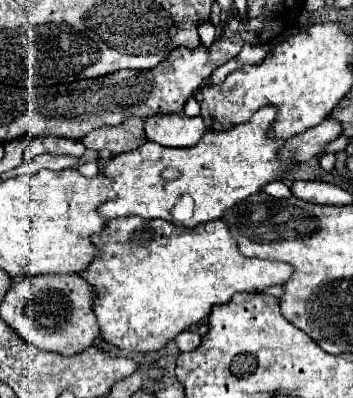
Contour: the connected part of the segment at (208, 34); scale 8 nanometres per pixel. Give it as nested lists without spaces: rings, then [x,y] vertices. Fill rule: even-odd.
[[[209,21],[199,23],[199,35],[201,35],[201,43],[203,45],[211,45],[215,41],[215,27],[213,27],[213,23],[209,23]]]

